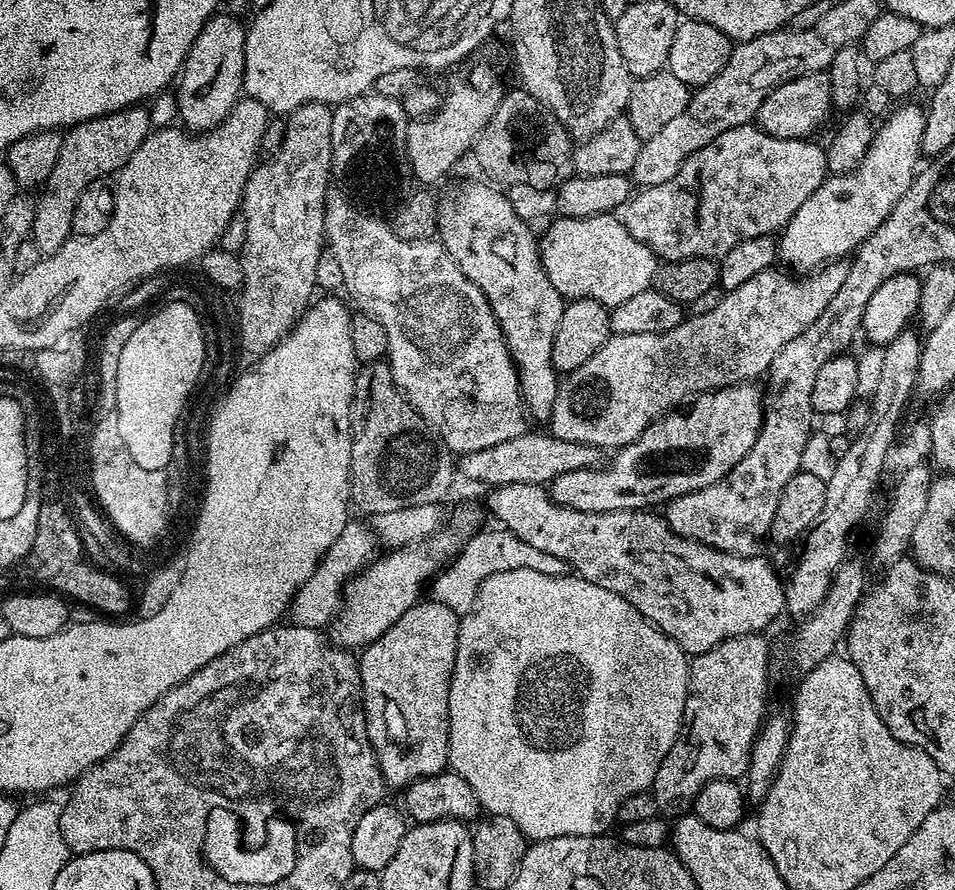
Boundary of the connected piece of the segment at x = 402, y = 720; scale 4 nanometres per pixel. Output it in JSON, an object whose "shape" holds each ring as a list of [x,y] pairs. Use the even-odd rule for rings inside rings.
{"shape":[[[431,598],[415,604],[382,638],[367,645],[359,653],[360,694],[366,718],[366,730],[376,751],[384,783],[389,789],[403,790],[427,776],[445,771],[448,763],[448,699],[450,682],[458,650],[461,617],[450,606],[435,604]]]}

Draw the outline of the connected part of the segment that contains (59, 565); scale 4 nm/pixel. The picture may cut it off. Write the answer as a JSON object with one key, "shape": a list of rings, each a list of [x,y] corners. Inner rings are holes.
{"shape":[[[52,504],[52,508],[44,508],[44,512],[38,510],[38,530],[36,541],[30,550],[30,554],[23,560],[22,568],[28,571],[32,580],[37,580],[39,587],[51,590],[77,605],[95,608],[98,613],[108,618],[120,618],[128,607],[133,607],[134,600],[128,597],[128,588],[116,576],[95,568],[84,557],[86,545],[77,536],[73,536],[71,525],[74,520],[64,520],[64,512]]]}

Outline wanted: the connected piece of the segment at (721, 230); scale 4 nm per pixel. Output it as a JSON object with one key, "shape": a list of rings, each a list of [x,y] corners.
{"shape":[[[755,123],[734,126],[734,130],[718,134],[714,142],[690,154],[690,158],[682,162],[682,170],[678,170],[670,182],[640,188],[622,209],[626,230],[630,230],[638,242],[650,246],[650,250],[664,262],[693,260],[696,256],[716,260],[747,239],[779,233],[790,218],[794,218],[798,206],[802,206],[802,202],[806,202],[806,198],[810,198],[829,175],[827,151],[812,142],[808,138],[774,138]]]}

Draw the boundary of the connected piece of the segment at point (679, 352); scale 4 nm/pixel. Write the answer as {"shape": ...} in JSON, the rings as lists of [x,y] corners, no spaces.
{"shape":[[[833,262],[811,274],[801,275],[799,278],[789,274],[787,271],[784,271],[785,273],[776,271],[769,270],[755,274],[754,278],[750,278],[748,282],[744,282],[742,286],[735,288],[733,292],[724,292],[721,295],[721,300],[716,305],[713,303],[706,314],[701,316],[689,315],[678,326],[674,326],[674,330],[666,330],[662,334],[622,334],[621,336],[613,334],[609,336],[608,341],[587,362],[582,366],[578,366],[578,370],[570,373],[565,379],[568,381],[565,382],[564,380],[559,385],[550,419],[551,435],[562,438],[566,442],[589,444],[591,448],[619,450],[625,448],[627,444],[635,442],[657,420],[669,415],[669,413],[679,409],[681,406],[687,405],[693,398],[702,396],[705,392],[712,392],[715,388],[729,388],[735,384],[759,381],[759,376],[761,379],[767,373],[768,367],[774,362],[774,358],[778,358],[778,350],[782,350],[782,346],[786,346],[786,342],[792,341],[793,338],[798,338],[798,334],[802,334],[802,330],[806,330],[806,326],[810,326],[814,322],[814,318],[818,318],[818,314],[822,314],[822,310],[826,310],[826,306],[830,306],[831,300],[834,299],[834,294],[838,294],[838,289],[842,286],[842,282],[846,282],[848,264]]]}

